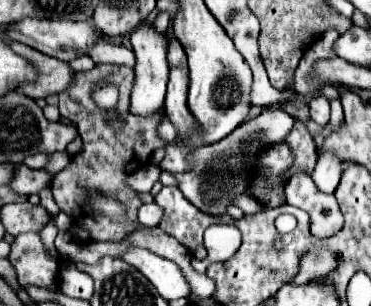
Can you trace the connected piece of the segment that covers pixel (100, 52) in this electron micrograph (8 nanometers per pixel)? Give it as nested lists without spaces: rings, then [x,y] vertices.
[[[105,38],[97,40],[93,44],[93,48],[89,50],[89,56],[93,58],[95,64],[101,64],[101,62],[107,62],[107,64],[125,64],[125,66],[133,66],[135,64],[133,50],[129,50],[125,46],[113,46]]]

